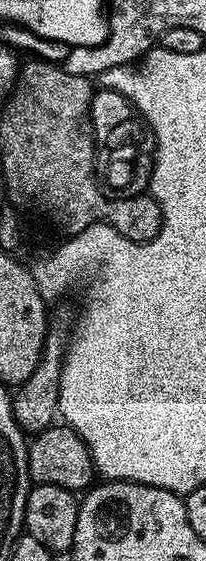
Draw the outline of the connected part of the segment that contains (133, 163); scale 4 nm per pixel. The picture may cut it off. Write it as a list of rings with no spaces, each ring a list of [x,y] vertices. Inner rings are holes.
[[[96,90],[91,96],[91,127],[95,130],[95,170],[100,184],[112,196],[142,196],[150,188],[151,171],[155,167],[155,137],[151,128],[136,114],[134,102],[120,91]]]

